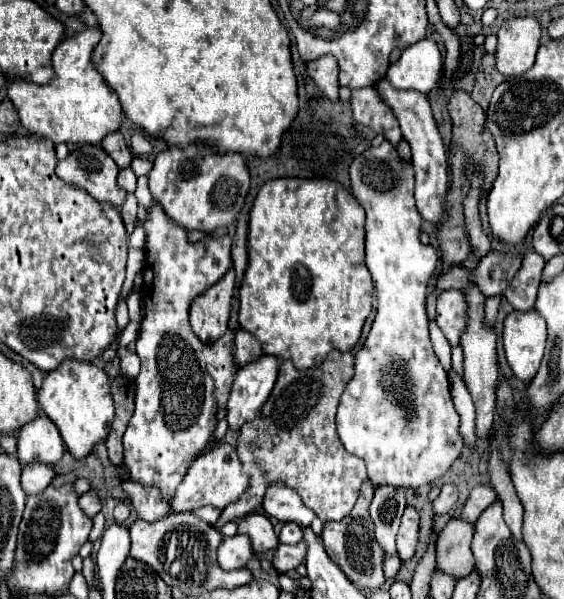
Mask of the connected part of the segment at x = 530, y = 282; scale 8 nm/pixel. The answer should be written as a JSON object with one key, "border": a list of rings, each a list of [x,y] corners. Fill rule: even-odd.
{"border":[[[527,251],[521,263],[521,269],[515,273],[513,281],[505,289],[505,299],[517,311],[529,311],[535,305],[537,289],[541,285],[541,271],[545,267],[545,259],[535,251]]]}

